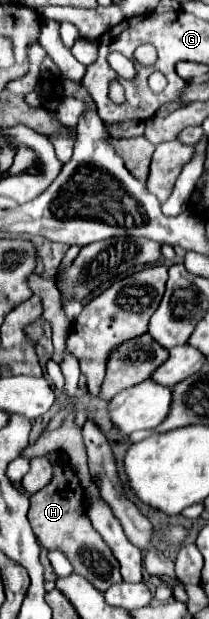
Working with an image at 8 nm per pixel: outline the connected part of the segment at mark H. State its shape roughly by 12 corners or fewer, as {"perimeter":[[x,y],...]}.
{"perimeter":[[50,453],[52,483],[30,497],[28,521],[46,551],[106,591],[118,559],[84,511],[70,461]]}

